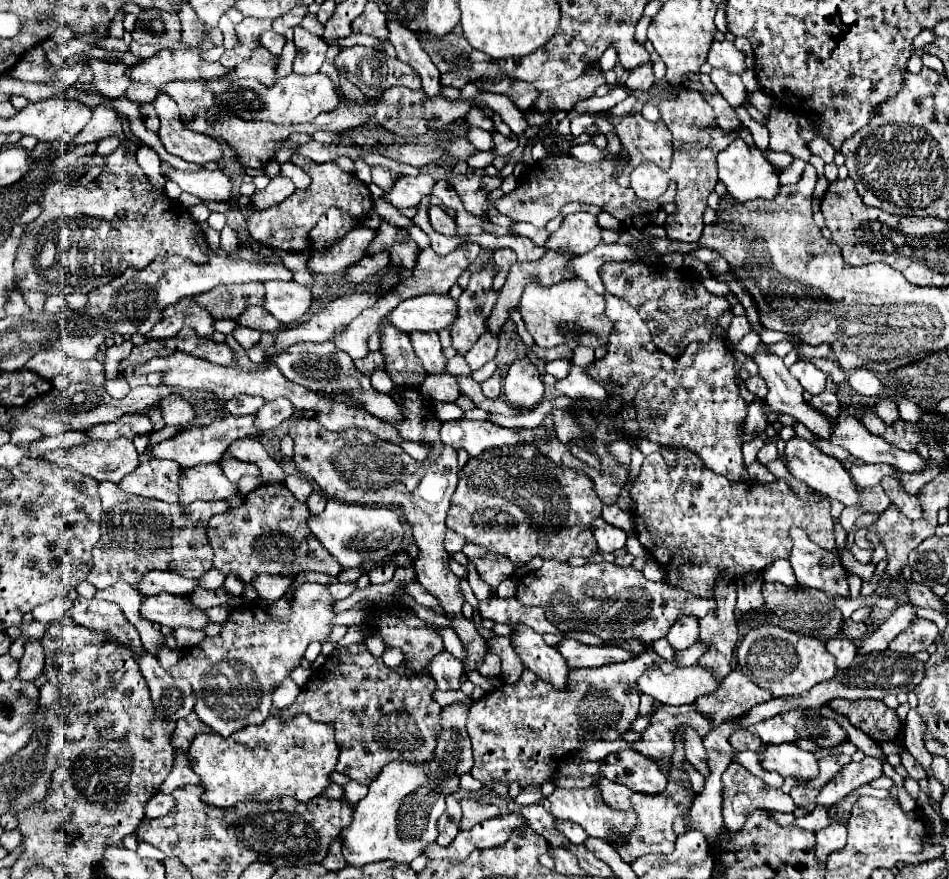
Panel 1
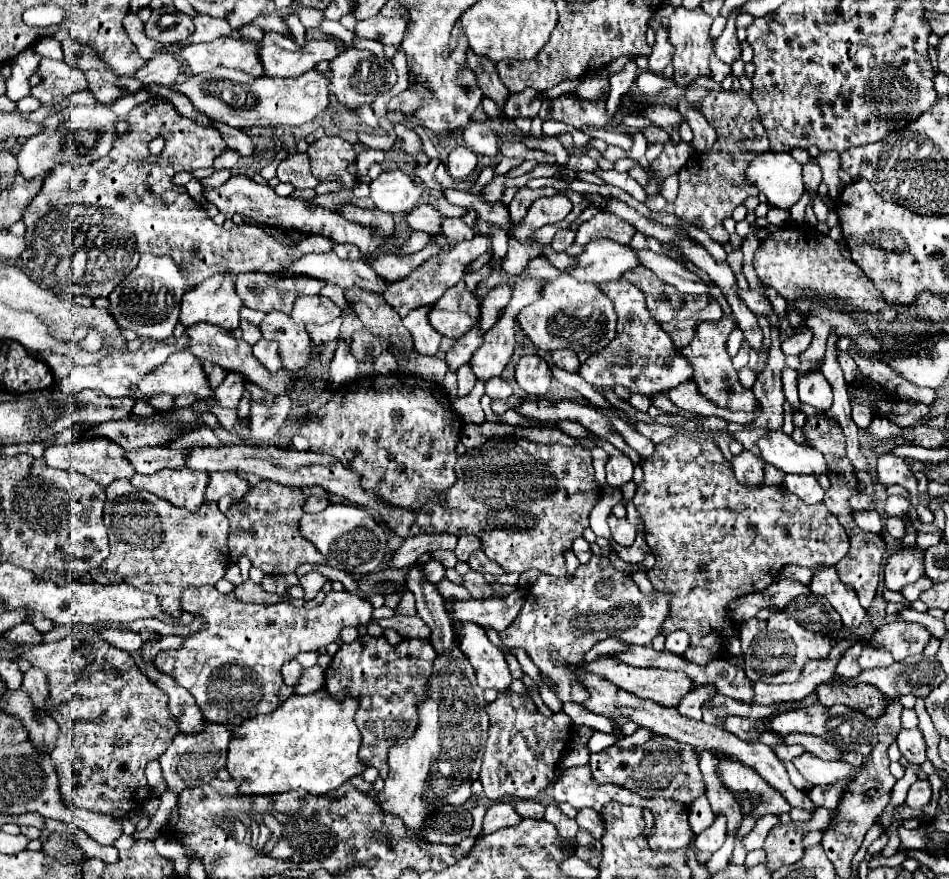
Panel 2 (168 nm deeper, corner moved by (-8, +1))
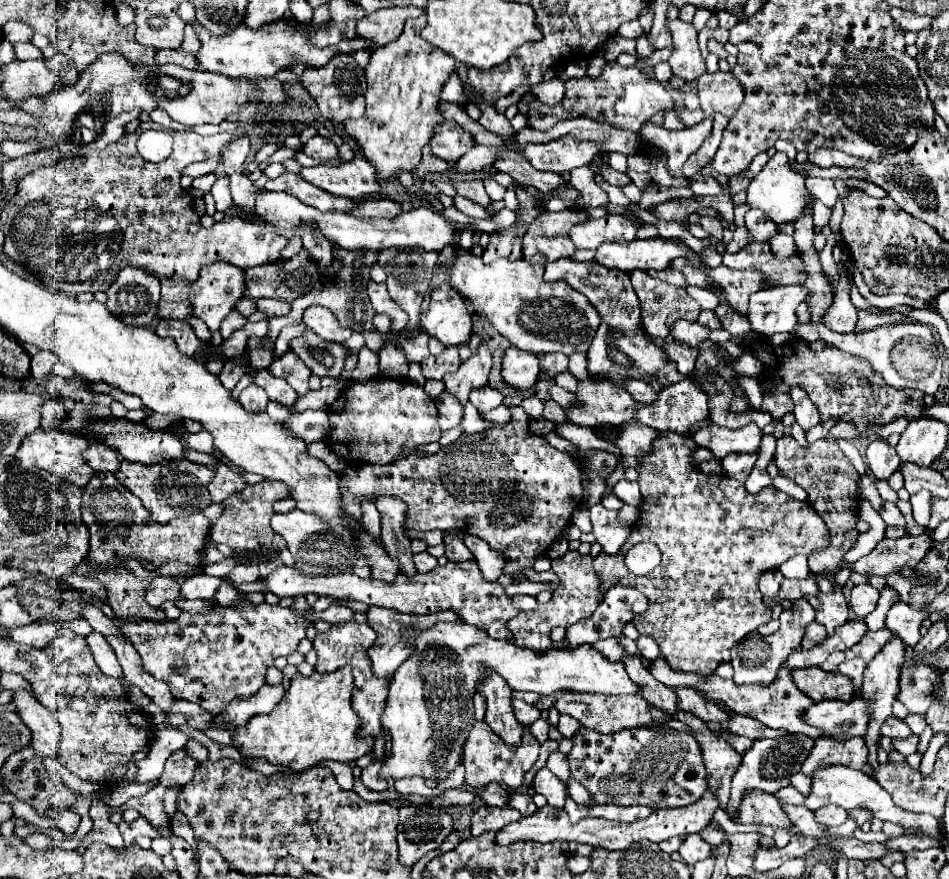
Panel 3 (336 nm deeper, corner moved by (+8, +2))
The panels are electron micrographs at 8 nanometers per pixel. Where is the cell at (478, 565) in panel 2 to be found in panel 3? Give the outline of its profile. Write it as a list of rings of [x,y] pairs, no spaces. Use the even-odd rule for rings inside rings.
[[[450,538],[446,540],[446,558],[450,562],[466,562],[466,560],[472,560],[472,554],[466,548],[462,538]]]

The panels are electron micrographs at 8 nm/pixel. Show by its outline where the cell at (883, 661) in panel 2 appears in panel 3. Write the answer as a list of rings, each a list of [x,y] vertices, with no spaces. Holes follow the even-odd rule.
[[[856,658],[856,660],[846,660],[846,662],[842,662],[842,664],[838,666],[838,672],[844,674],[844,676],[848,676],[848,678],[852,680],[852,686],[854,686],[854,688],[860,688],[864,668],[866,668],[864,660],[858,660],[858,658]]]

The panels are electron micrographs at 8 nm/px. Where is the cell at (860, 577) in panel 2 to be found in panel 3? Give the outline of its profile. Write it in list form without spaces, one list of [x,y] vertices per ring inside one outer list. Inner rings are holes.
[[[784,436],[776,442],[774,464],[778,466],[784,478],[790,478],[798,486],[802,486],[808,494],[808,502],[822,516],[826,528],[830,530],[830,546],[828,552],[816,552],[808,556],[808,566],[812,572],[824,572],[826,568],[836,568],[844,554],[854,546],[858,538],[856,522],[858,522],[858,472],[844,456],[844,452],[830,442],[814,442],[810,448],[800,448],[792,436]]]

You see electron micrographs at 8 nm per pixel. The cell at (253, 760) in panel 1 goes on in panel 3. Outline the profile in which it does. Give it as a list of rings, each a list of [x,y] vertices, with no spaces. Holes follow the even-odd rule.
[[[348,666],[338,668],[336,672],[330,672],[330,674],[320,674],[316,670],[310,676],[296,674],[284,698],[280,700],[280,704],[270,714],[252,716],[246,726],[234,732],[234,742],[240,746],[240,752],[244,758],[266,756],[268,762],[288,766],[296,772],[302,772],[322,760],[336,760],[336,762],[346,762],[346,764],[356,762],[360,756],[364,756],[366,752],[374,748],[374,738],[360,736],[360,718],[352,710],[352,704],[350,704],[352,688],[354,688],[354,680],[352,680],[352,670]]]

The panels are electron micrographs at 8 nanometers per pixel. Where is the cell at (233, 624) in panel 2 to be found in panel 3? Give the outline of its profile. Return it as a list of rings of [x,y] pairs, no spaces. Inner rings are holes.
[[[264,602],[258,608],[222,608],[214,604],[210,614],[182,612],[174,622],[128,622],[120,630],[128,632],[142,658],[142,668],[156,680],[167,682],[174,698],[197,703],[217,715],[234,698],[258,692],[264,686],[266,668],[278,656],[296,650],[308,624],[310,620],[298,618],[290,608]]]

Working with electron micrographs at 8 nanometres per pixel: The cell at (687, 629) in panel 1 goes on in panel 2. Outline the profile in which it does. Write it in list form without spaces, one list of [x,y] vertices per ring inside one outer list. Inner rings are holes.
[[[674,631],[666,637],[666,651],[670,651],[670,653],[682,655],[688,649],[688,645],[690,645],[690,637],[684,631]]]

